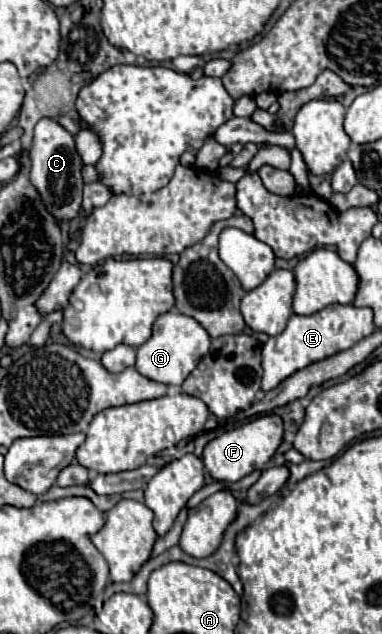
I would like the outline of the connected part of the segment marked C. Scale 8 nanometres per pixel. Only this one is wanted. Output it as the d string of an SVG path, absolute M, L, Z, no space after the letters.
M42 118L34 130L30 150L30 182L38 188L44 204L54 212L56 220L74 220L82 202L82 160L74 148L74 136L54 118Z

